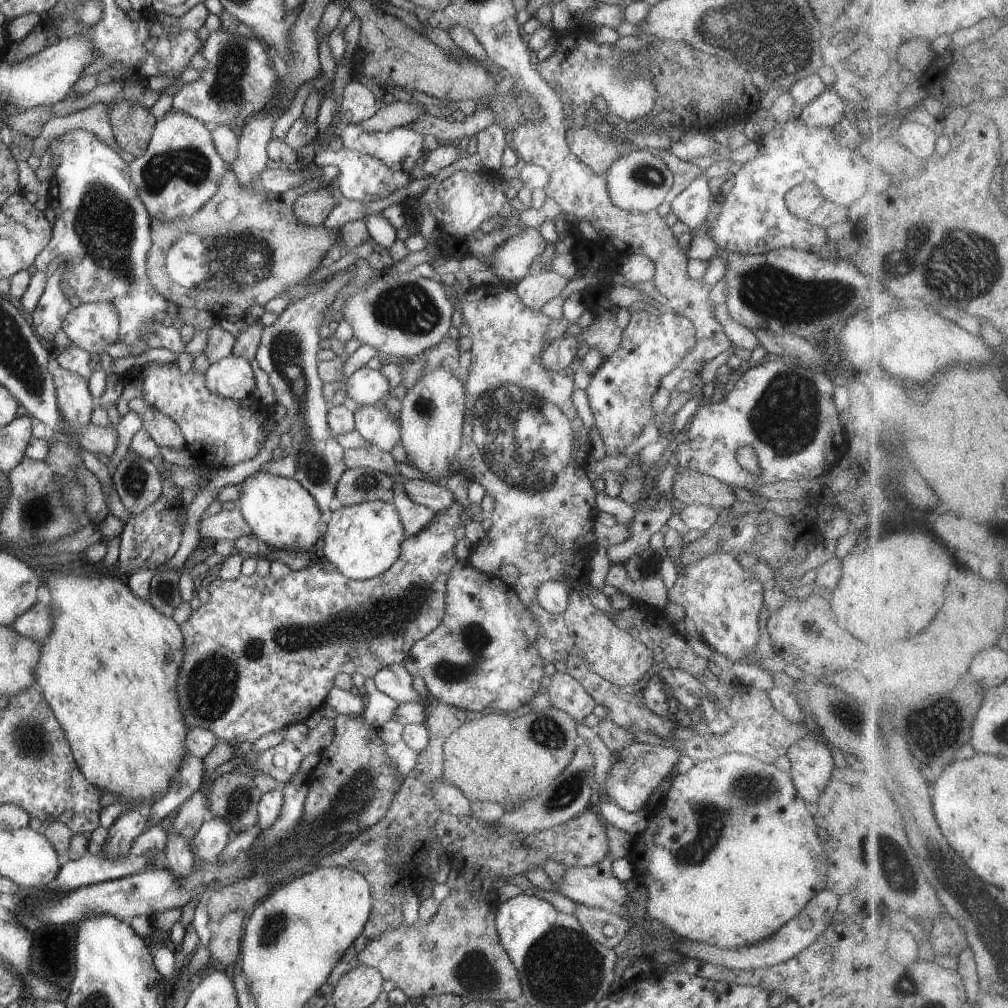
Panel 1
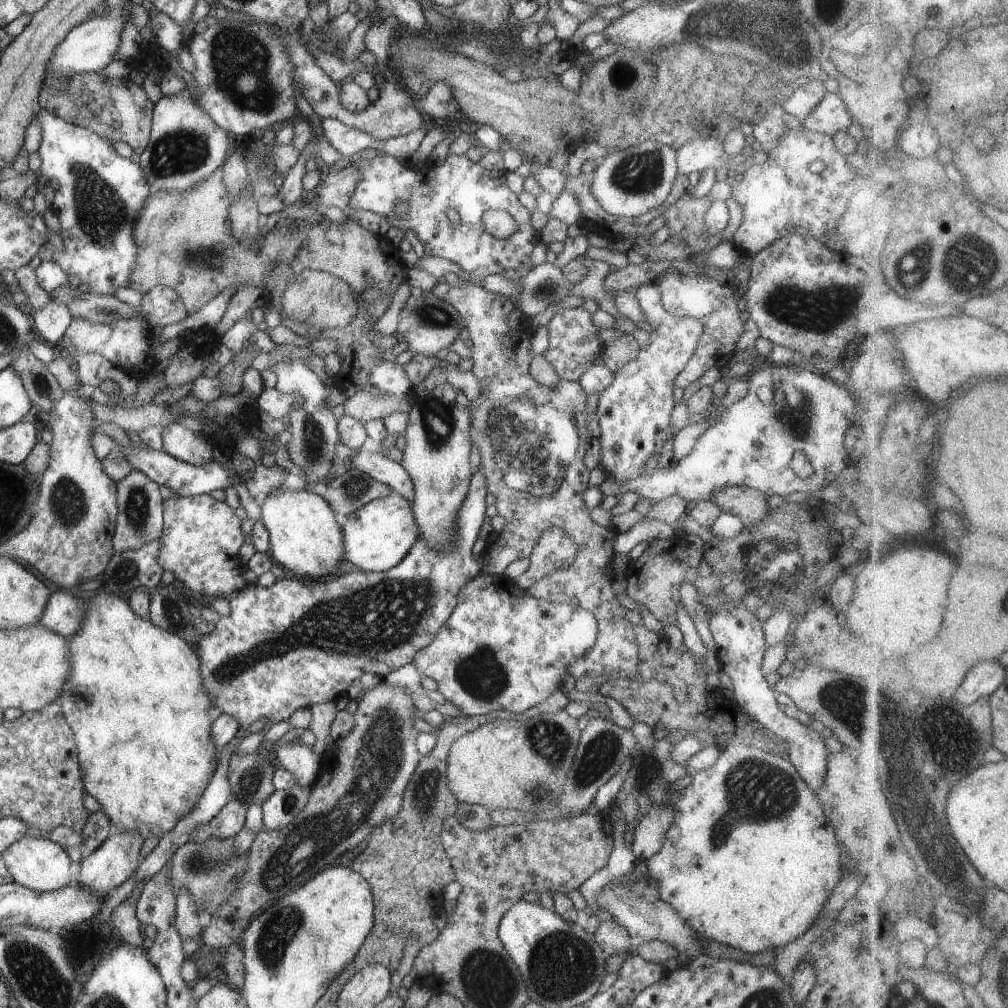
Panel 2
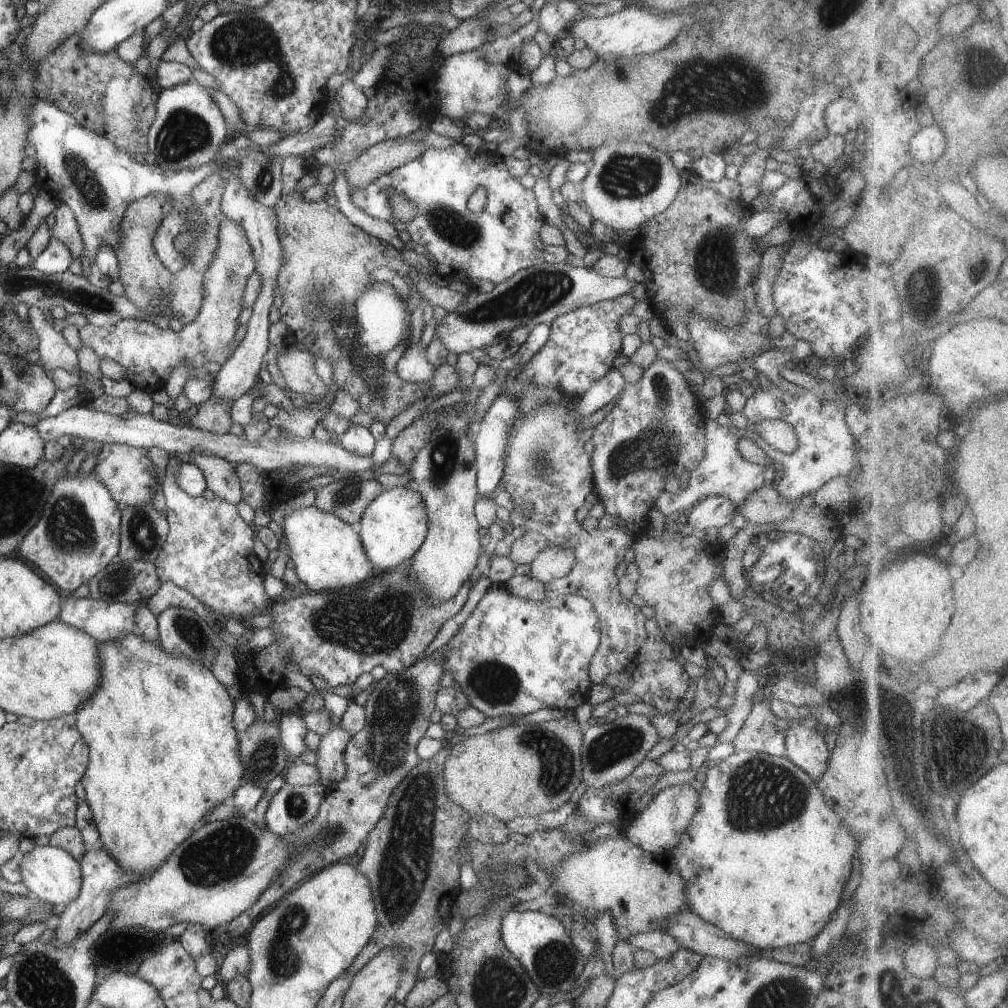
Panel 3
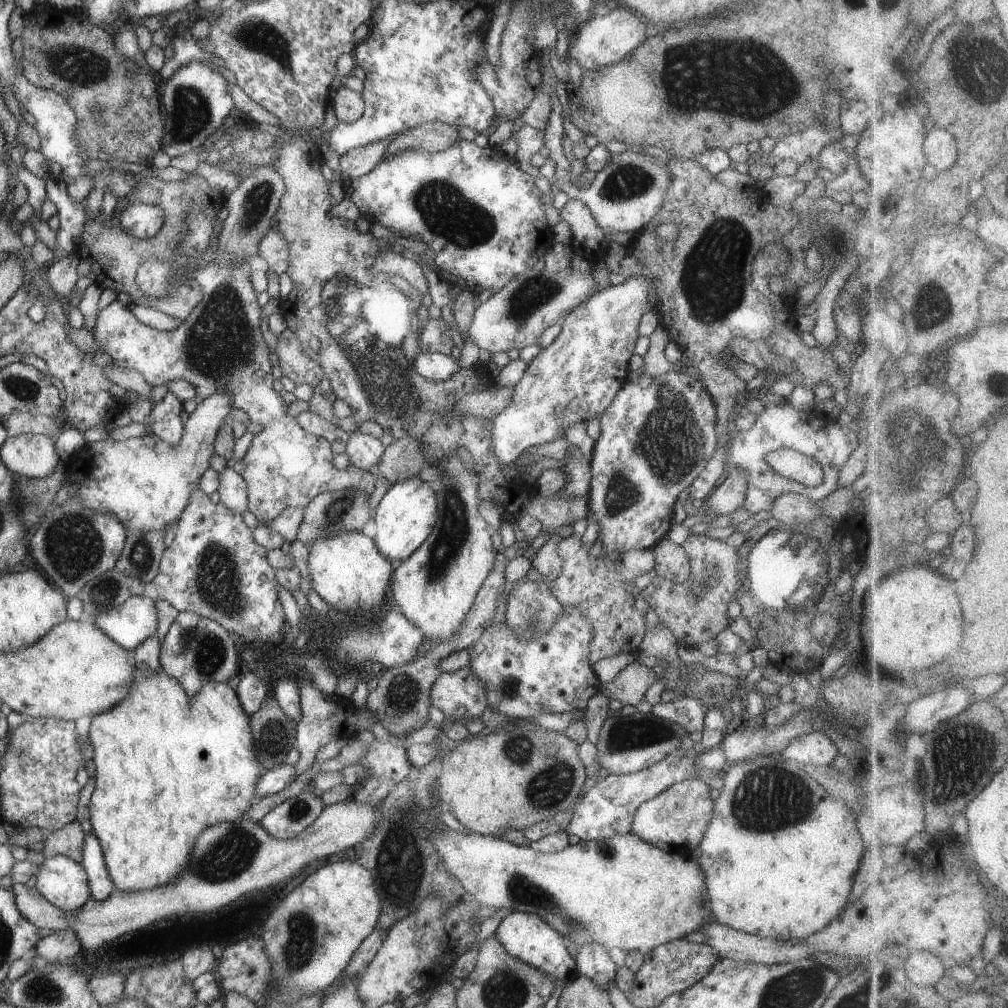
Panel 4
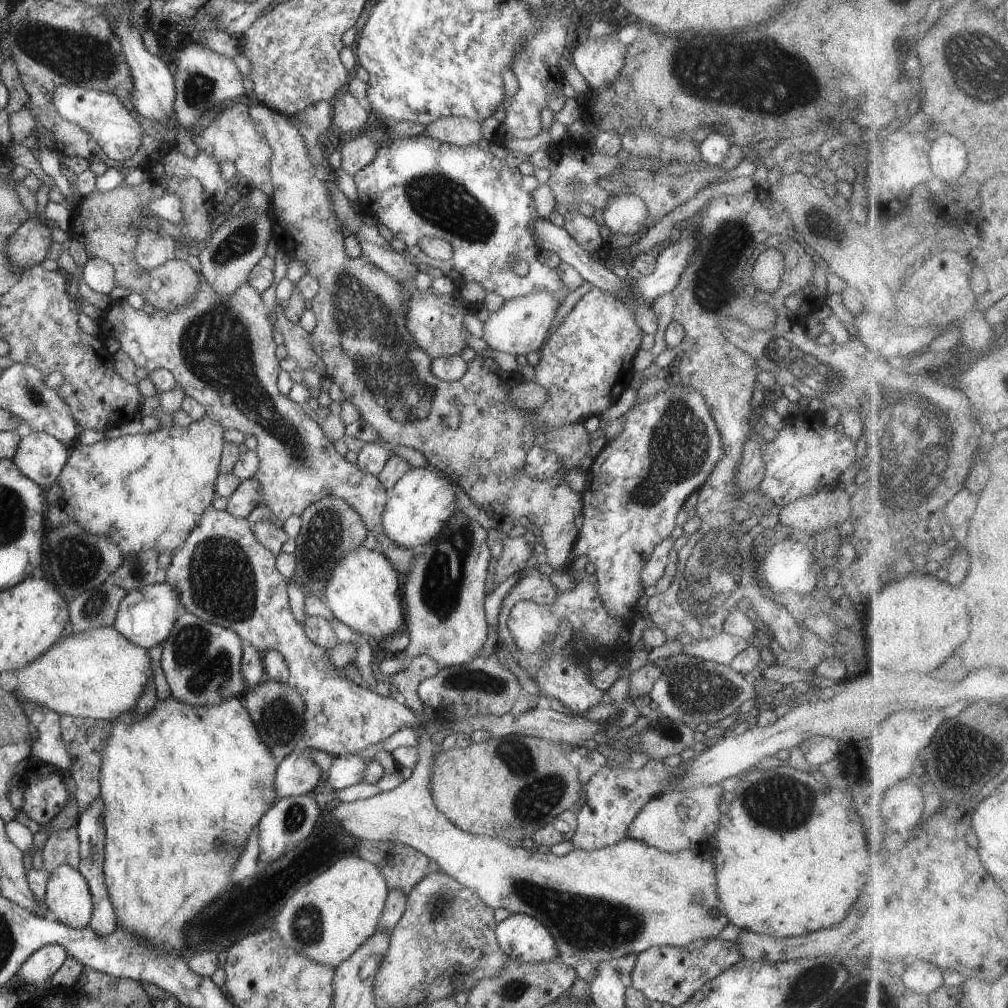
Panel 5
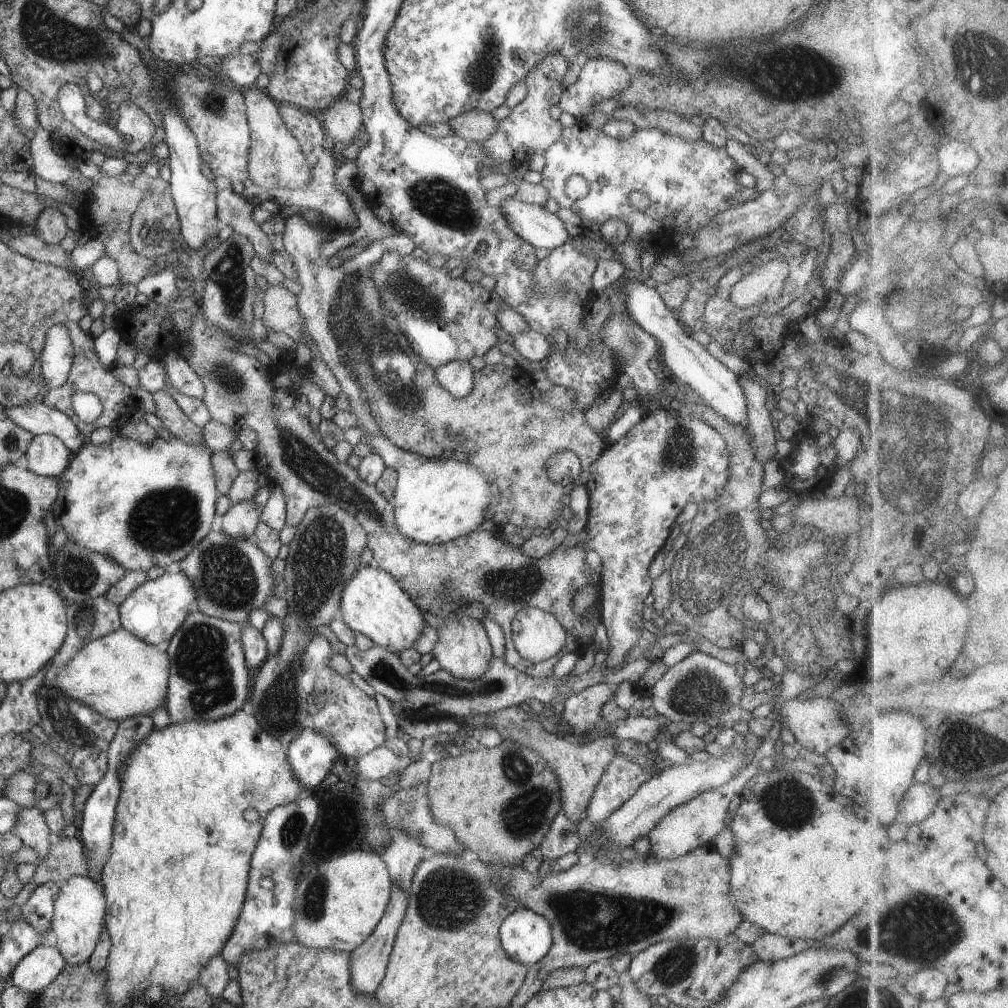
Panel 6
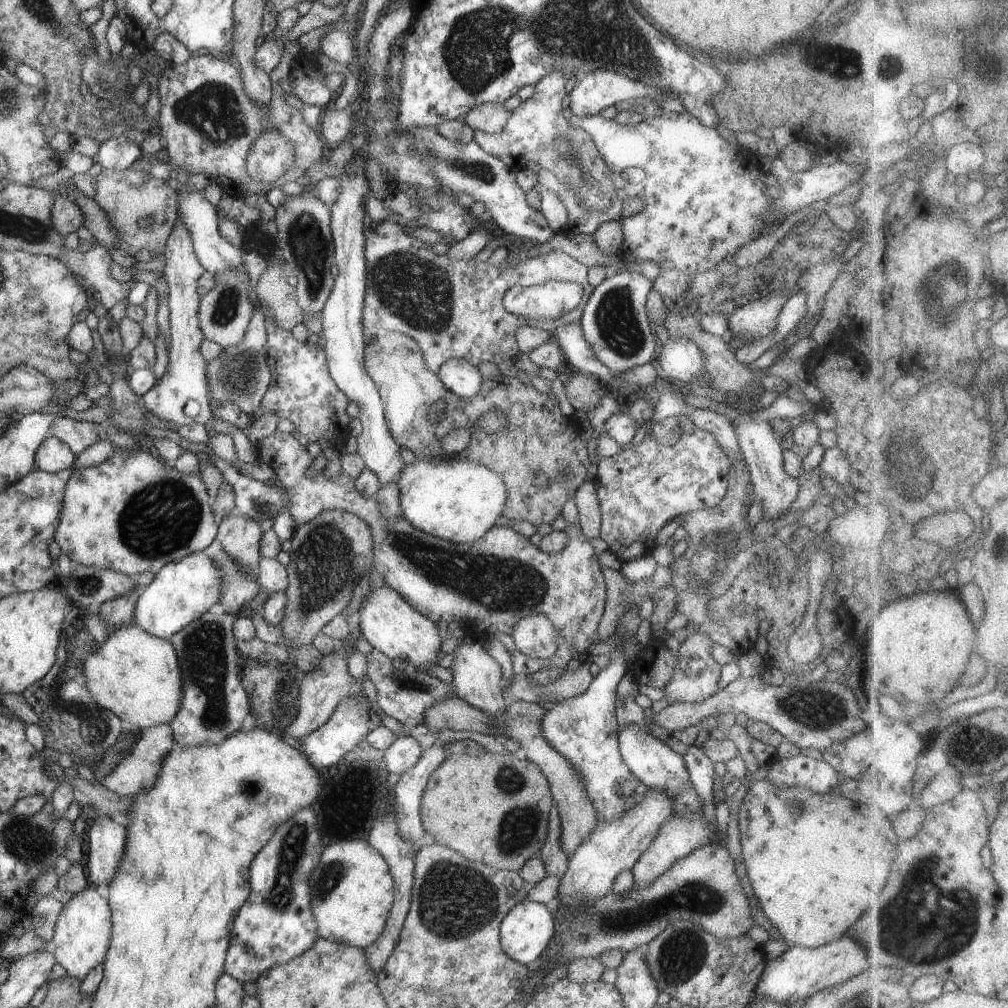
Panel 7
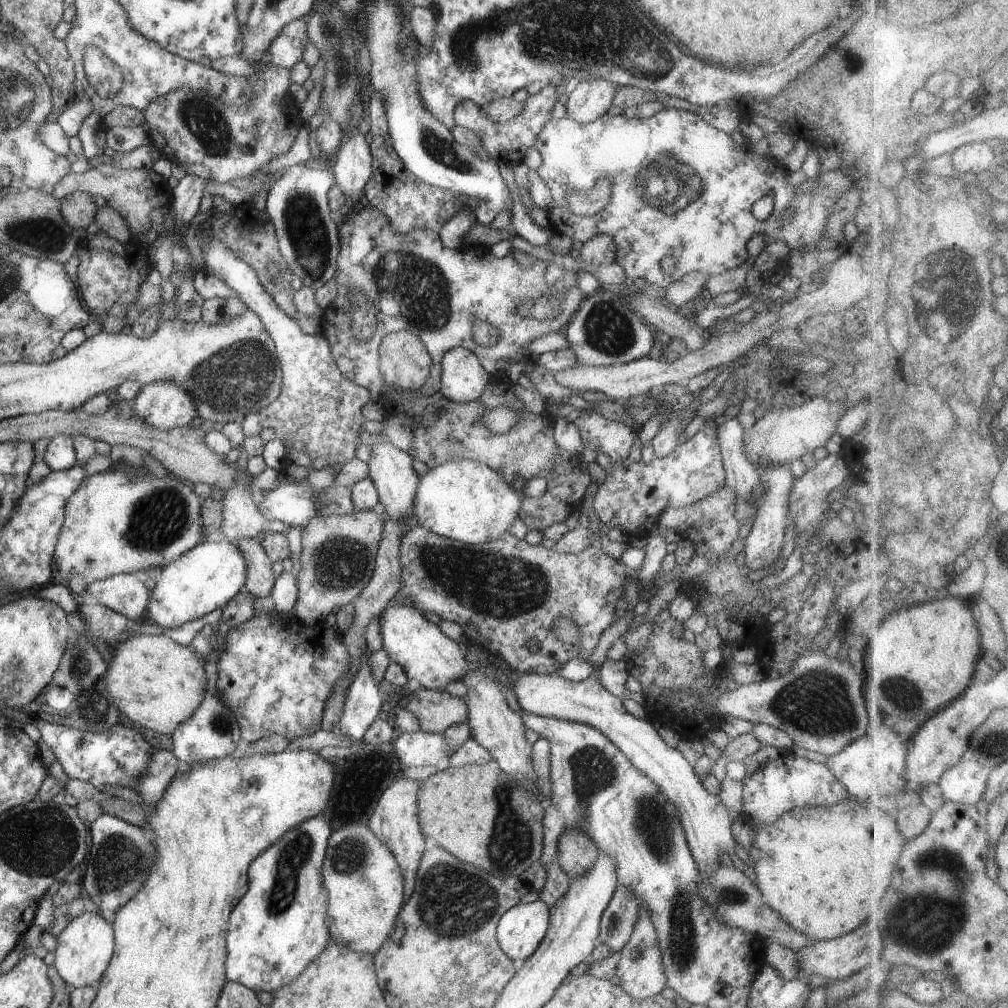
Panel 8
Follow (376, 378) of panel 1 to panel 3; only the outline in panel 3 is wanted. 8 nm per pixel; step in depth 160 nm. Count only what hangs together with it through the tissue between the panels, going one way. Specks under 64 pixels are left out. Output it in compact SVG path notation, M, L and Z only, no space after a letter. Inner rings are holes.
M418 340L412 348L408 348L400 361L396 364L396 374L404 382L410 384L426 383L434 376L434 366L426 358L426 350Z

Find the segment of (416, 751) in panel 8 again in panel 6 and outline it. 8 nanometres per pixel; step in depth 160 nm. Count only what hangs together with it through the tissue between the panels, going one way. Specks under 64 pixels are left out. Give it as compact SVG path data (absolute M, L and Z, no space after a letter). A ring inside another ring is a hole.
M380 746L358 758L358 779L380 780L383 776L403 771L412 759L408 756L400 756L389 748Z

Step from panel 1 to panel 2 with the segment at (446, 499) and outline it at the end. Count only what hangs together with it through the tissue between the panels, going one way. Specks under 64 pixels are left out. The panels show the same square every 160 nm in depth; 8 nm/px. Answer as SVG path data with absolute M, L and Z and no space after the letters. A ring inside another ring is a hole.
M356 451L351 459L351 466L369 478L388 486L393 493L412 501L413 483L408 472L398 462L387 458L384 453Z

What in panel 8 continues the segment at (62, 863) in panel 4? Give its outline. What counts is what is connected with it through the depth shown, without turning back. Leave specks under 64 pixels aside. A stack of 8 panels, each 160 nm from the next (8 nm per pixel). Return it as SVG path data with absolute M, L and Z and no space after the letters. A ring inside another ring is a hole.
M88 908L81 915L74 917L57 936L57 948L53 964L62 980L73 988L98 988L99 980L110 964L114 949L113 923L109 923L104 916Z

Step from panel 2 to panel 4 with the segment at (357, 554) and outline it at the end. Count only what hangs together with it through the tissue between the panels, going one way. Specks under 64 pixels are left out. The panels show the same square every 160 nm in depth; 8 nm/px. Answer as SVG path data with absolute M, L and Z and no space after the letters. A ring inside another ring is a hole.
M419 477L393 484L375 509L376 536L374 542L380 554L395 565L406 560L430 536L437 515L437 487Z

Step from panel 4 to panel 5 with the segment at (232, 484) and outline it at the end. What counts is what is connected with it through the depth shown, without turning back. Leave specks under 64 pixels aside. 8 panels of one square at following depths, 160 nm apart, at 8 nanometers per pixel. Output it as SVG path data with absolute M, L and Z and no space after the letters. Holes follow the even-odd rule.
M254 477L243 480L238 488L227 498L226 512L237 519L247 519L259 504L262 485Z

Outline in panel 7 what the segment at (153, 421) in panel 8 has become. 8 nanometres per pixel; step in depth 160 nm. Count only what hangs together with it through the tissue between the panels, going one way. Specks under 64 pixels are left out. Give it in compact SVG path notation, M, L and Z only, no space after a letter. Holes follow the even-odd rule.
M179 217L175 220L174 226L170 231L170 236L166 241L164 247L164 264L163 276L168 284L169 292L167 295L169 317L170 317L170 342L169 342L169 363L166 367L164 375L157 380L156 383L144 396L143 408L148 412L150 416L156 416L161 420L176 424L177 427L184 426L184 424L194 424L194 422L200 422L205 424L206 422L213 422L211 432L226 433L230 434L233 438L233 442L238 444L238 428L233 426L230 422L216 422L212 418L212 409L209 400L209 386L205 373L204 356L200 353L200 344L202 344L205 336L199 327L198 311L199 311L199 300L201 296L197 291L197 280L204 274L205 268L200 264L193 249L193 242L186 228L183 218Z

